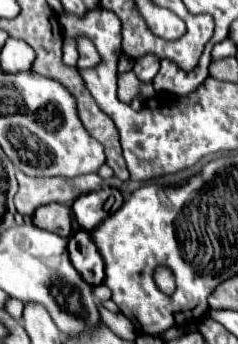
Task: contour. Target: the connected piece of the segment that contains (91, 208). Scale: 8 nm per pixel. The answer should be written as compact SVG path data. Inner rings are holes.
M107 186L79 196L71 208L79 226L85 230L93 230L97 224L101 224L109 214L117 212L121 206L123 206L123 194L117 188ZM111 198L113 198L113 206L111 206Z

